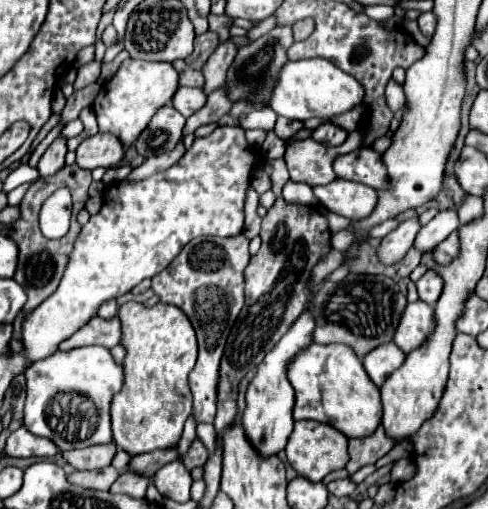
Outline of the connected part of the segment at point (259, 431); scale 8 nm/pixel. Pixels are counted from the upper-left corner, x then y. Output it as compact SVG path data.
M309 307L291 323L289 331L281 337L281 341L265 355L263 363L257 369L255 379L247 387L247 407L243 411L243 429L253 447L261 455L275 455L285 449L287 439L293 431L293 405L295 405L295 391L287 379L287 365L301 353L301 349L313 343L313 327L315 319Z

